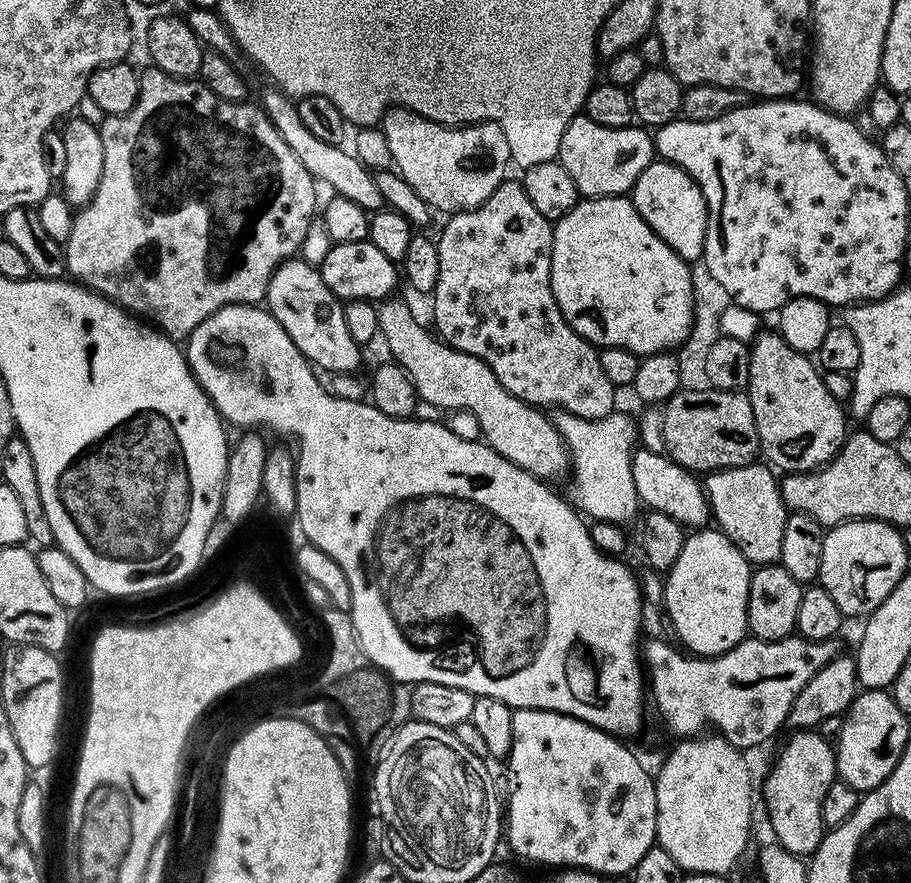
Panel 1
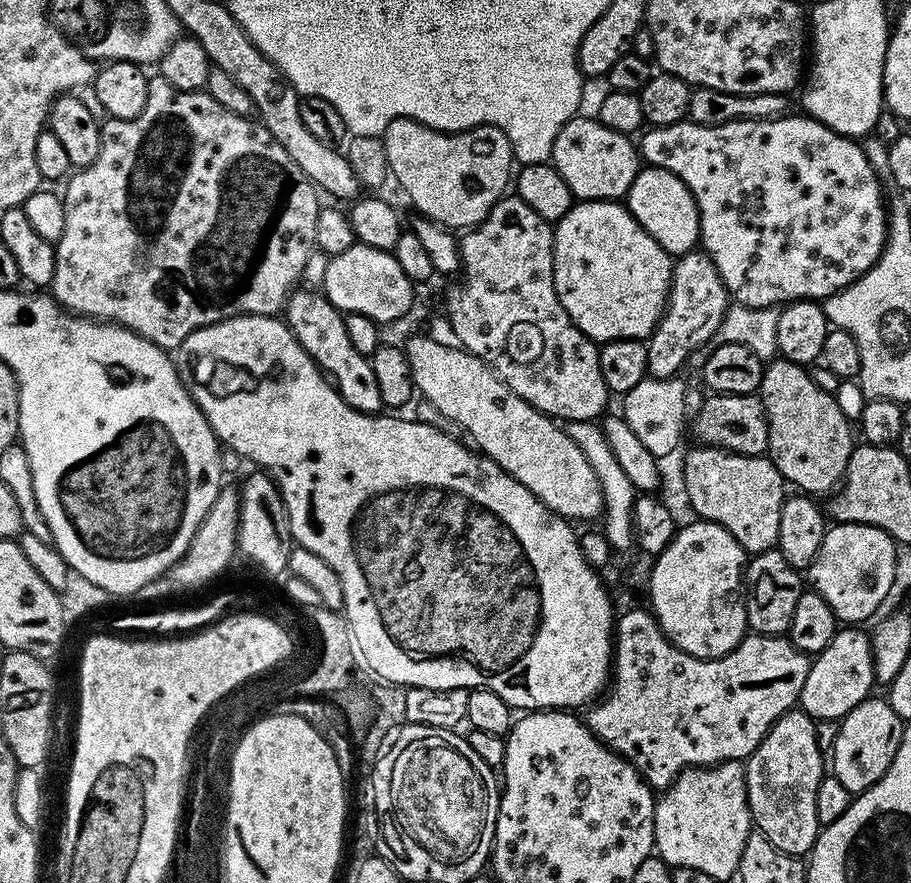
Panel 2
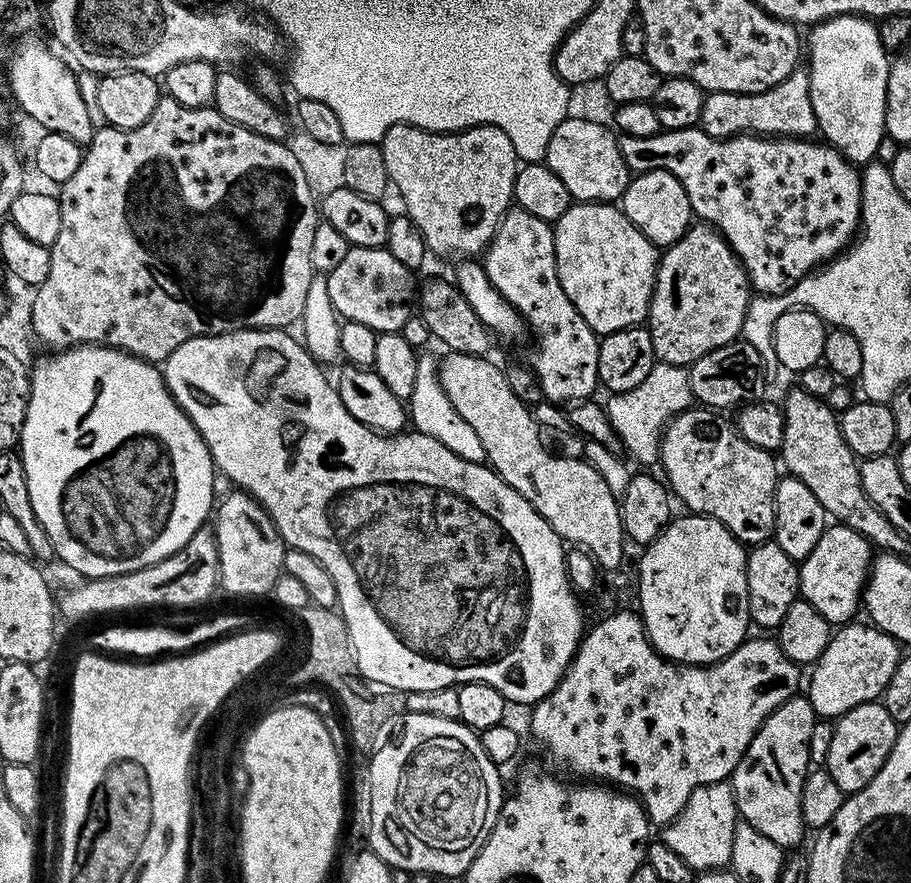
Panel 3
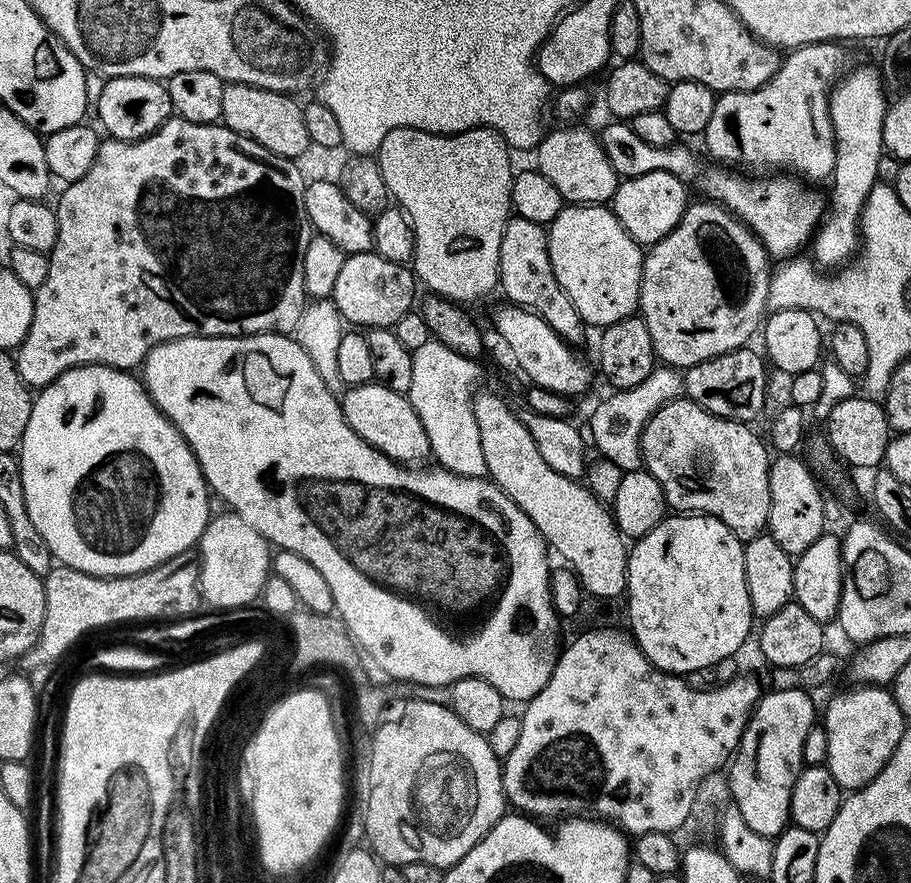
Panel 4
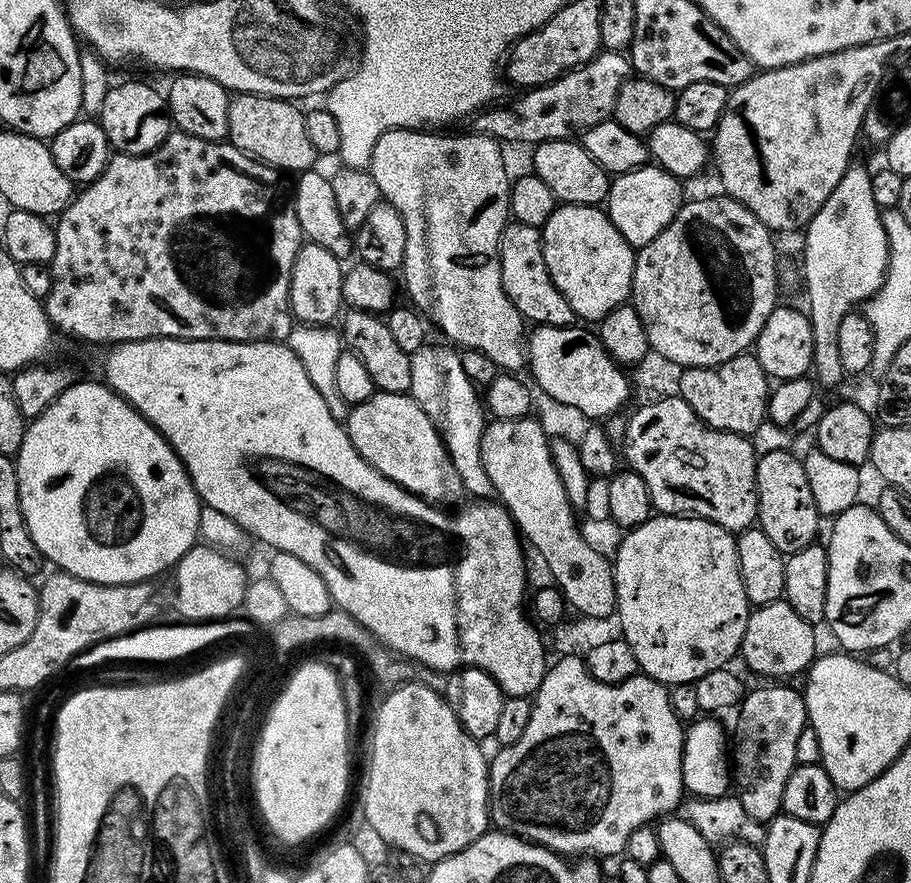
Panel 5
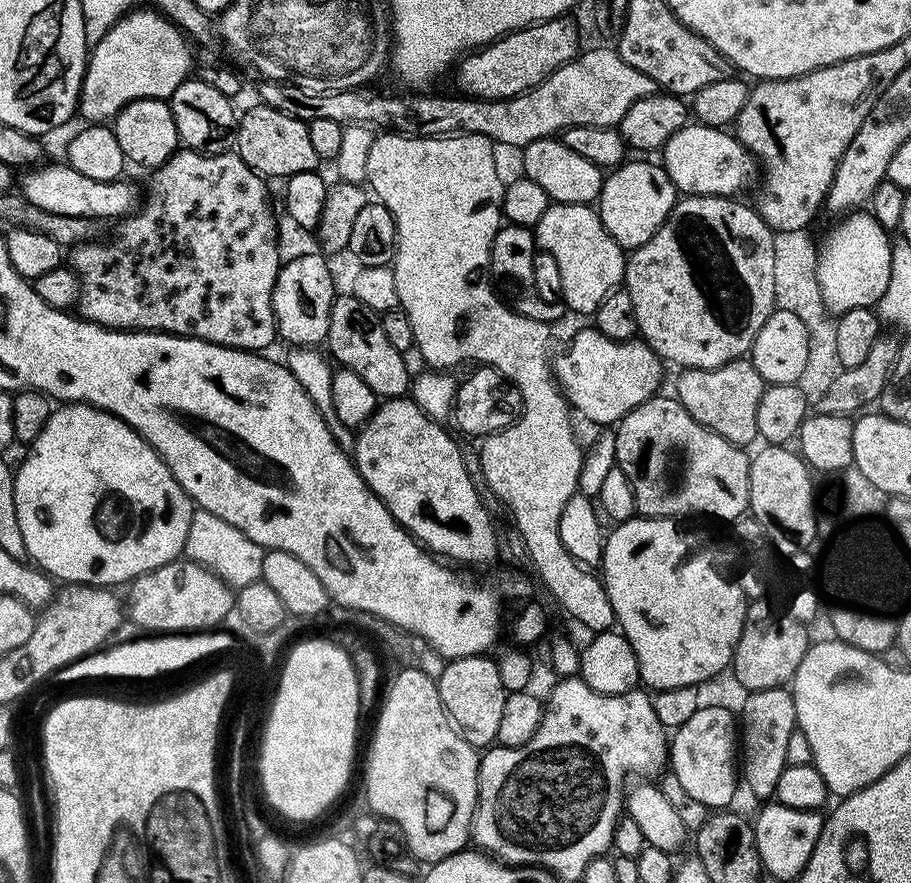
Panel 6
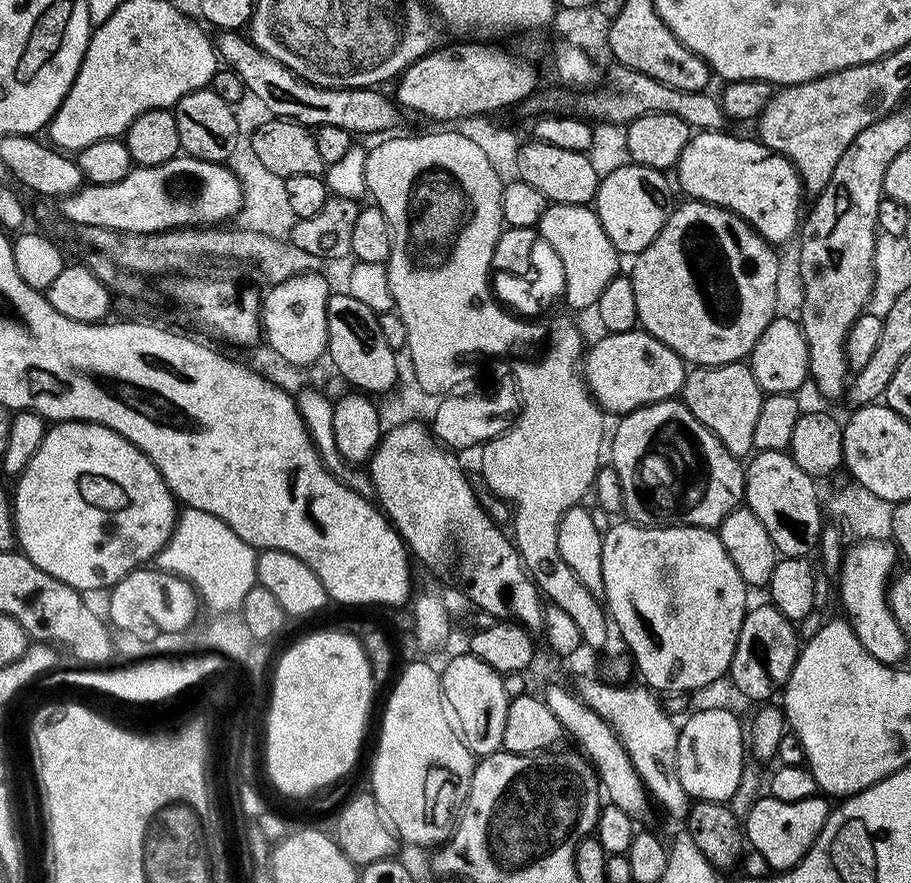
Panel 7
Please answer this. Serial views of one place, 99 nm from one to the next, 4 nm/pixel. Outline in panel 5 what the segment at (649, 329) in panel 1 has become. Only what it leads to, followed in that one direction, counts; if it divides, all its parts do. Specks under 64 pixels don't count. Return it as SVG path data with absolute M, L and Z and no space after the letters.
M560 204L542 229L546 270L558 290L570 302L573 317L598 322L610 310L629 303L632 295L636 252L618 234L603 207L591 204Z

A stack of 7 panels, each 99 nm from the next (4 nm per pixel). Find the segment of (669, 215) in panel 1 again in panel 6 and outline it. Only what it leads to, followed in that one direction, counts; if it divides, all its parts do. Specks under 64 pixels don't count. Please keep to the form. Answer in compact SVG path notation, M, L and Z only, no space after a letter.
M636 158L631 162L625 162L609 171L604 178L604 185L600 191L598 201L598 211L600 220L606 226L606 230L612 237L620 243L620 247L631 250L650 242L654 234L666 222L666 218L672 213L672 208L676 205L678 193L676 187L670 182L666 170L659 163L651 164L651 159Z

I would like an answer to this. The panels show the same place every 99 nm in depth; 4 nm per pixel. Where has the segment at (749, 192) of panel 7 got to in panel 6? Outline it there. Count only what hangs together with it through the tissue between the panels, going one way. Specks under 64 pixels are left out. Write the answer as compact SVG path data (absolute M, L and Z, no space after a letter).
M690 122L678 134L665 142L662 149L662 167L677 193L684 196L735 197L752 180L752 171L758 165L749 152L740 145L731 131L711 128L699 122Z

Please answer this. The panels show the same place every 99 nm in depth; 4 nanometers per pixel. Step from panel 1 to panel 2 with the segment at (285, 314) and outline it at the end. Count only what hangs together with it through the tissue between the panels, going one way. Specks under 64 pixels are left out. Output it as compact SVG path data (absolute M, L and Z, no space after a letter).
M296 290L288 297L286 305L286 323L296 335L296 340L304 351L320 365L321 369L334 381L334 387L340 393L340 397L352 408L357 408L360 412L376 414L381 411L380 394L378 392L378 381L374 379L374 370L369 357L360 356L358 350L350 343L350 337L346 334L345 313L337 309L327 297L319 291Z

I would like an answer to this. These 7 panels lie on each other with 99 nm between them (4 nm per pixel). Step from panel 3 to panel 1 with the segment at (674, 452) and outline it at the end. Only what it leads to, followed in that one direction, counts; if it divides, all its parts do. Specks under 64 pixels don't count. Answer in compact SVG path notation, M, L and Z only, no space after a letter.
M753 462L707 473L702 483L715 527L735 542L749 564L777 563L782 554L782 533L786 530L786 518L790 511L784 505L777 473L763 463Z

